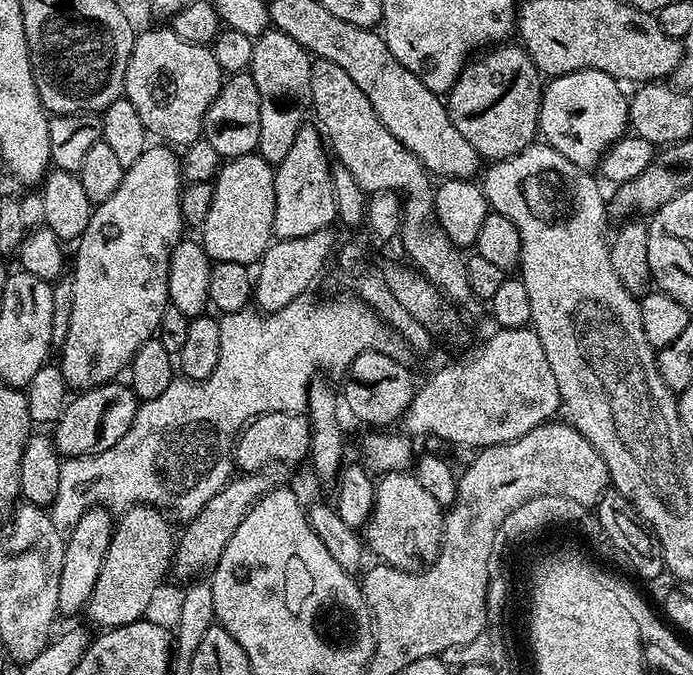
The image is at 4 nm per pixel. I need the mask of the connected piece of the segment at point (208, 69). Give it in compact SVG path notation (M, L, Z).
M171 27L140 32L126 66L123 95L138 110L149 137L168 146L187 146L204 134L206 110L218 98L226 74L214 59L211 47L178 38Z

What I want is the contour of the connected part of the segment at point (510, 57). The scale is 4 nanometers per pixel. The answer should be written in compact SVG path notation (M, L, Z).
M504 42L477 55L475 59L464 65L460 77L446 94L446 103L458 134L462 134L462 138L466 138L466 142L470 142L470 146L474 146L474 150L479 156L485 161L491 162L510 158L523 148L530 147L537 139L540 127L541 91L542 73L536 69L536 64L530 58L528 51L519 43Z

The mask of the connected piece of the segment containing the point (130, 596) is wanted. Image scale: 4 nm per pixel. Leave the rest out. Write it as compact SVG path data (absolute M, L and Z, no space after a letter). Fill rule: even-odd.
M137 504L121 516L124 517L115 521L102 571L98 574L98 582L94 582L94 594L90 594L86 609L86 616L100 630L126 626L141 619L147 613L144 611L151 606L164 575L170 572L174 564L177 537L174 532L172 536L173 521L167 515L147 504Z

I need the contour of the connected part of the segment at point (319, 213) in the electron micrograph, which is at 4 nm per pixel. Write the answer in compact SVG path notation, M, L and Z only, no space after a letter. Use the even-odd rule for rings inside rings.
M305 126L298 130L298 134L294 138L294 146L290 146L286 158L282 158L282 162L275 165L274 168L276 173L276 205L274 206L274 226L272 231L282 240L306 238L315 232L325 231L329 227L328 223L337 219L336 199L332 189L332 170L330 156L326 151L326 140L315 127L313 128Z

